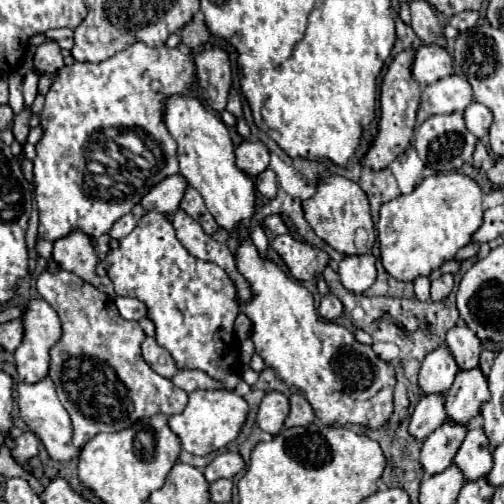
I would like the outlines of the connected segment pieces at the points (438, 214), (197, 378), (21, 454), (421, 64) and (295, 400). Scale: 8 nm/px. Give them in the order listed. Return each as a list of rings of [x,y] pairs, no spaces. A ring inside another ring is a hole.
[[[450,173],[450,175],[432,175],[426,177],[410,195],[400,195],[380,209],[378,219],[378,245],[384,269],[398,281],[414,281],[416,277],[428,277],[442,263],[454,259],[458,249],[472,241],[472,235],[482,225],[482,189],[476,181],[466,175]]]
[[[180,369],[170,381],[176,387],[184,389],[186,393],[194,389],[220,389],[222,387],[222,383],[216,383],[216,379],[208,379],[204,371],[192,371],[192,369]]]
[[[28,431],[14,441],[14,457],[18,463],[26,463],[38,455],[38,437]]]
[[[418,45],[412,61],[412,77],[420,87],[434,83],[436,79],[448,77],[452,73],[452,59],[440,45]]]
[[[298,391],[290,393],[288,401],[290,401],[290,413],[288,413],[286,421],[284,421],[286,427],[296,427],[296,425],[306,427],[306,425],[310,425],[314,421],[314,411],[312,411],[310,403],[304,399],[302,393],[298,393]]]

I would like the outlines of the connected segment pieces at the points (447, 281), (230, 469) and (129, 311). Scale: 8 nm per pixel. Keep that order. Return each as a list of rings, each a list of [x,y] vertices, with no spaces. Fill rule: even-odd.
[[[444,273],[438,279],[432,281],[432,301],[440,301],[444,299],[454,287],[454,275],[452,273]]]
[[[218,453],[214,457],[214,461],[204,469],[204,477],[208,483],[220,479],[220,477],[226,477],[226,479],[232,479],[238,471],[242,471],[244,467],[244,459],[238,455],[238,453]]]
[[[116,297],[114,305],[118,307],[118,311],[124,319],[134,319],[134,321],[146,317],[146,311],[148,311],[144,307],[144,303],[140,303],[138,299],[132,299],[132,297]]]

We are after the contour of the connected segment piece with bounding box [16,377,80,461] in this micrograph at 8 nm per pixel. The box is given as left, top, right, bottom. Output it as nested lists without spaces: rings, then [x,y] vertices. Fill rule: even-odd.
[[[44,377],[38,383],[18,383],[16,391],[18,391],[18,399],[16,399],[18,415],[28,425],[28,429],[32,429],[36,435],[40,435],[40,441],[46,447],[48,455],[56,461],[68,461],[68,459],[76,457],[80,451],[76,447],[72,447],[72,423],[68,419],[68,411],[64,411],[62,403],[56,399],[52,381],[48,377]]]

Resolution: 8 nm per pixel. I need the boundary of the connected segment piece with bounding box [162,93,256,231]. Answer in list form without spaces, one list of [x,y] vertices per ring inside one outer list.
[[[186,93],[164,97],[162,121],[178,145],[176,155],[180,161],[180,175],[188,181],[188,185],[198,189],[216,223],[226,231],[234,231],[240,221],[248,221],[254,215],[256,205],[254,183],[244,171],[236,167],[230,131],[222,119],[206,111],[196,95]]]

